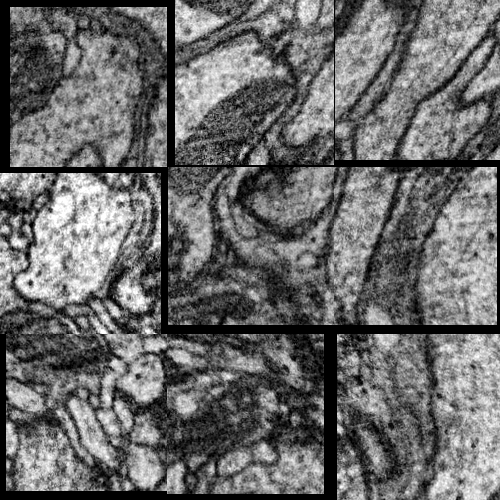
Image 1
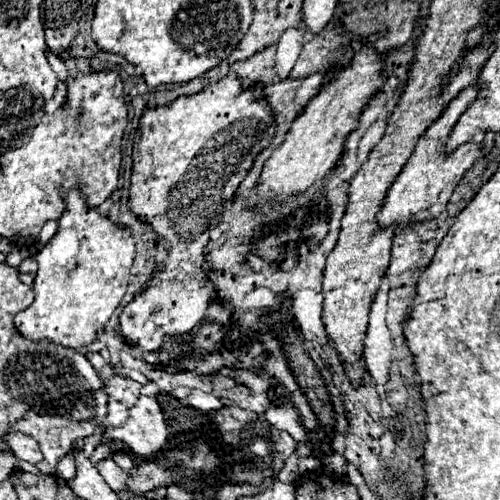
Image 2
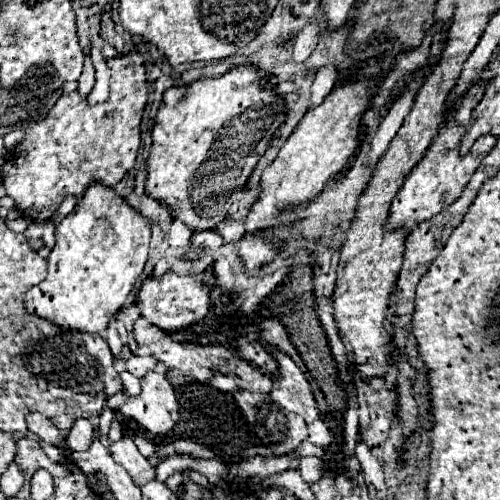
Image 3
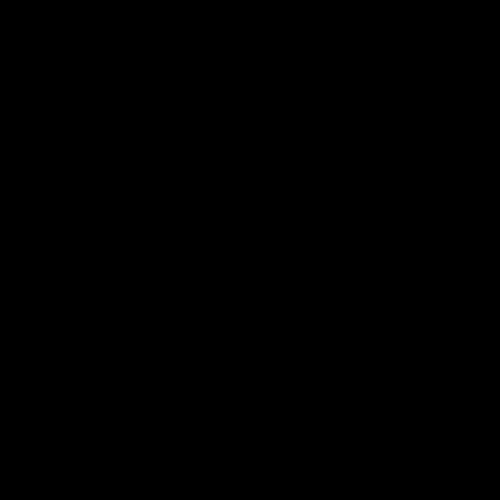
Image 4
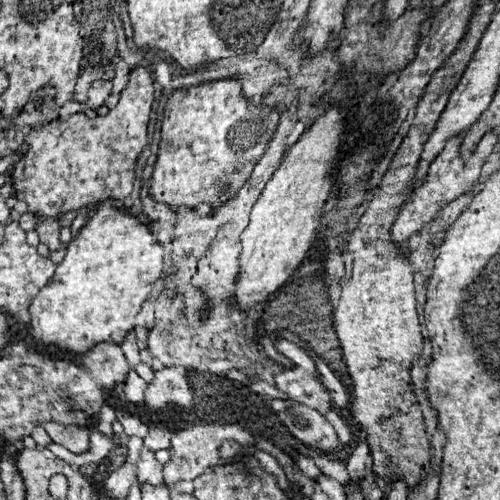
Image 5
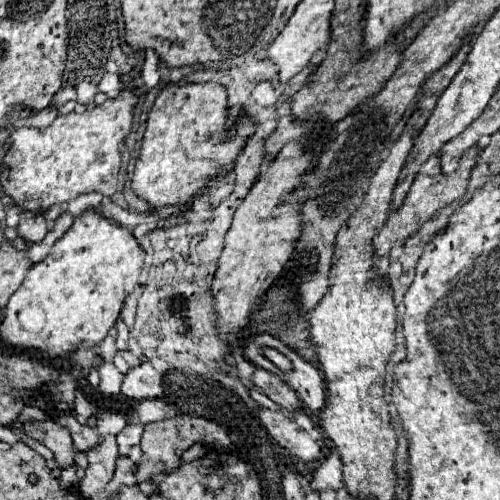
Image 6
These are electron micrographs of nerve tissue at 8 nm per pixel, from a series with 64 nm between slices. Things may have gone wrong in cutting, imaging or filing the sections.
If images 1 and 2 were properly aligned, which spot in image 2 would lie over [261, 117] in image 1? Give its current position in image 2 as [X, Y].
[250, 155]

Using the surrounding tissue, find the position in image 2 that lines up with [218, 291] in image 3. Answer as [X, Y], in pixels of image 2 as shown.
[202, 310]

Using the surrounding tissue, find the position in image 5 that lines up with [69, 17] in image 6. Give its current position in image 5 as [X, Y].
[77, 21]

